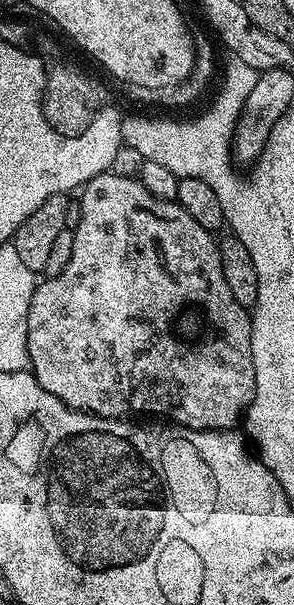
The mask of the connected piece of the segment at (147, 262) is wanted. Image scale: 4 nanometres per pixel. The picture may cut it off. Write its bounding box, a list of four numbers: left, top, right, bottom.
[26,171,256,429]

